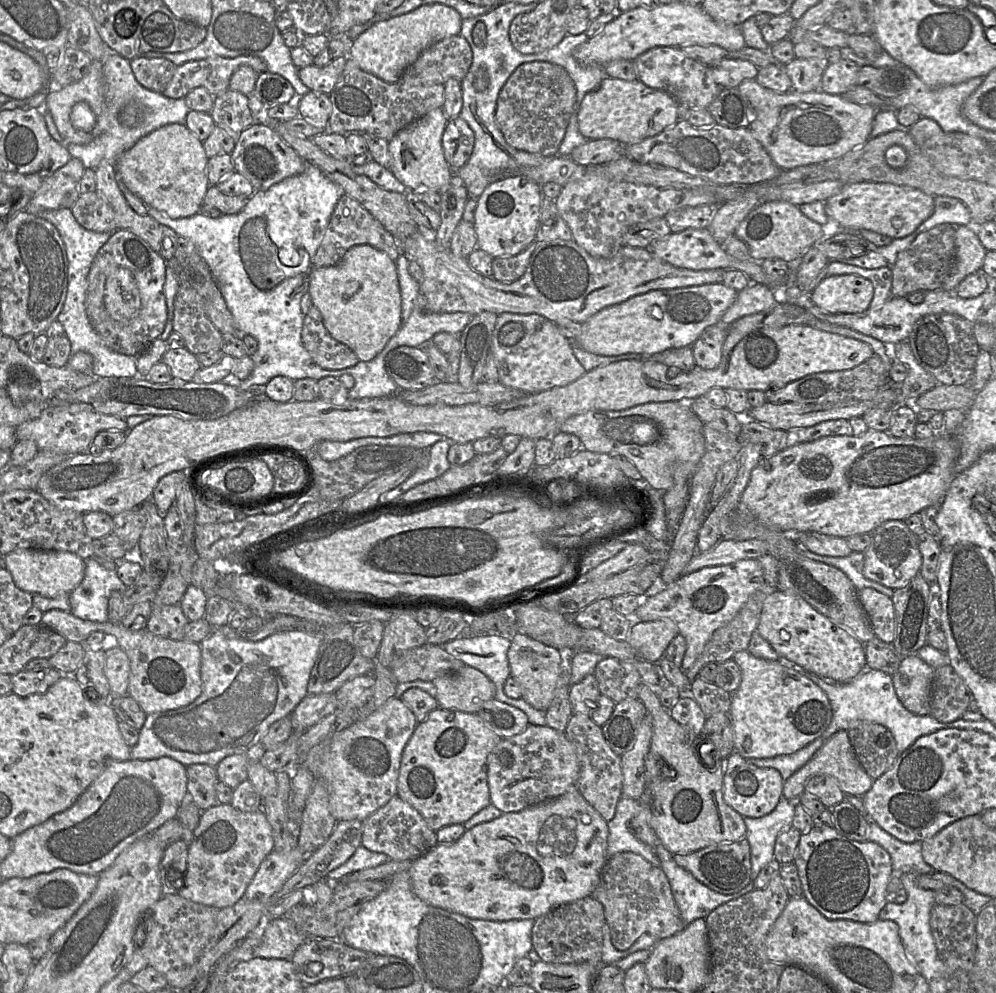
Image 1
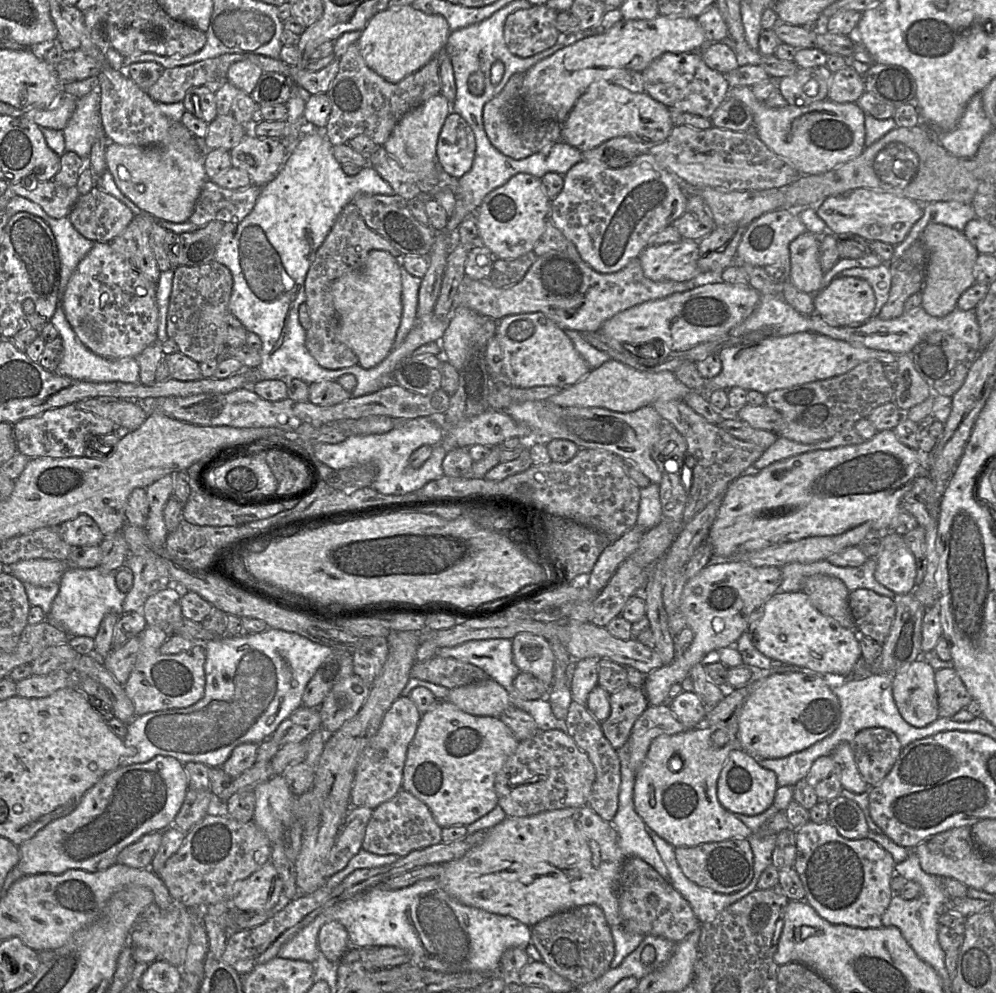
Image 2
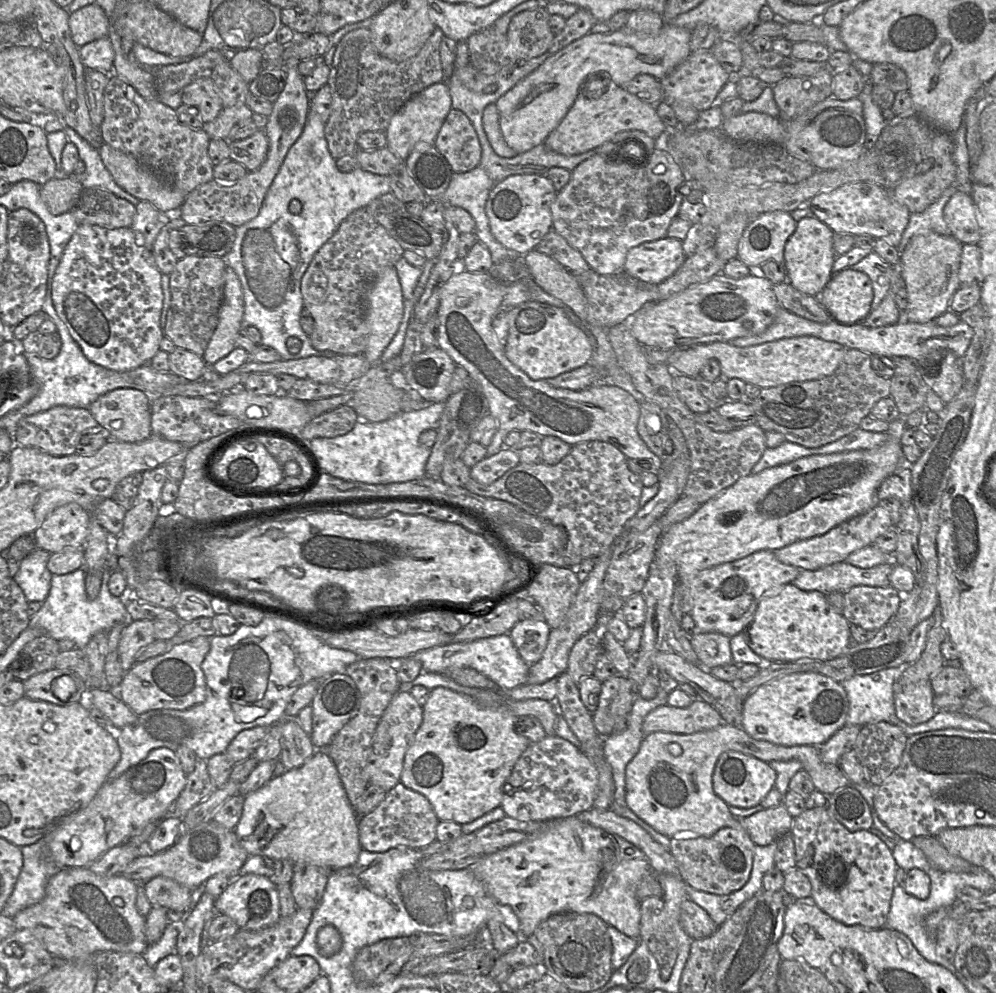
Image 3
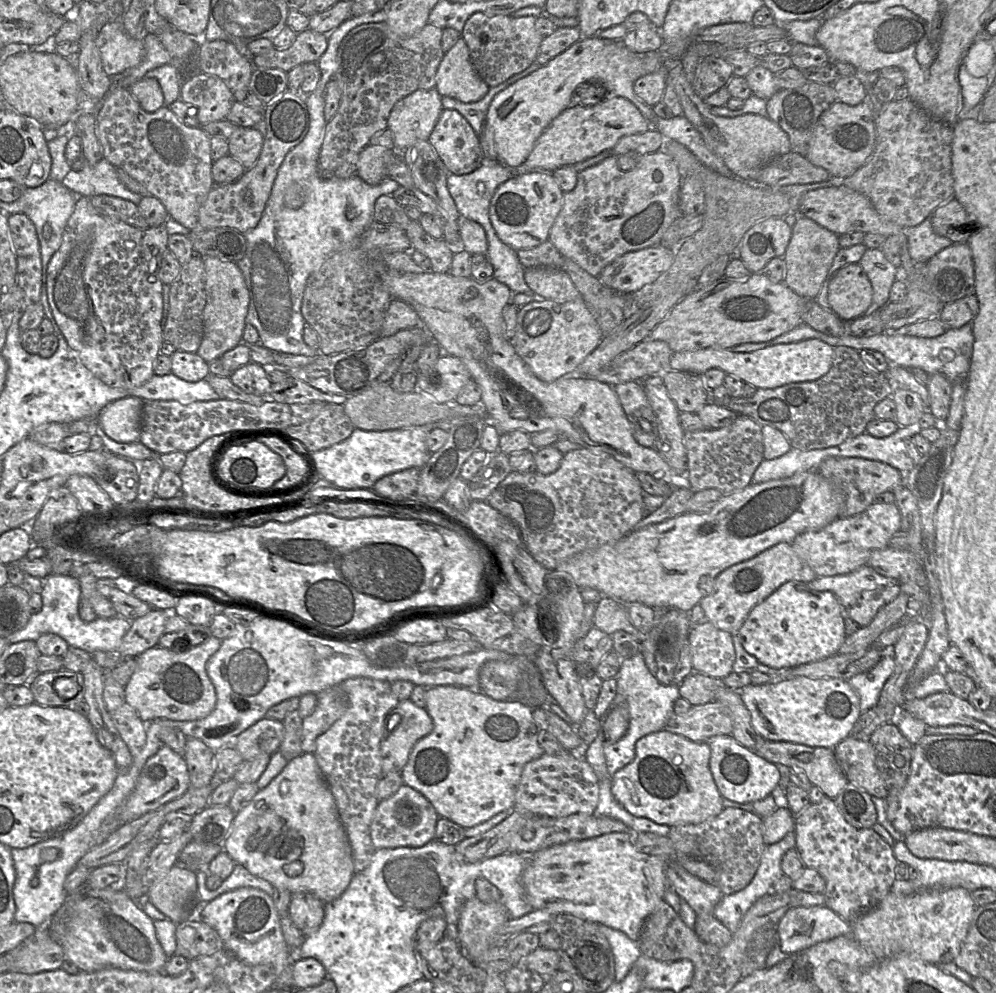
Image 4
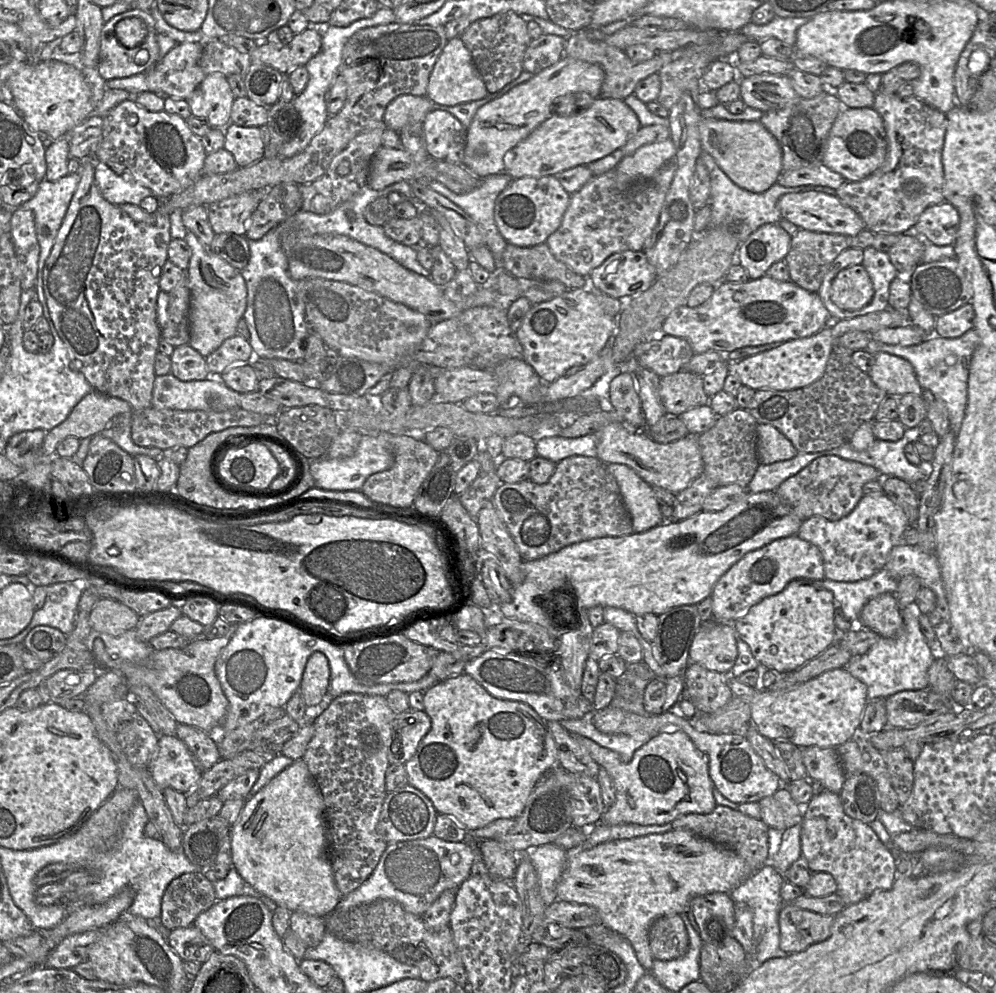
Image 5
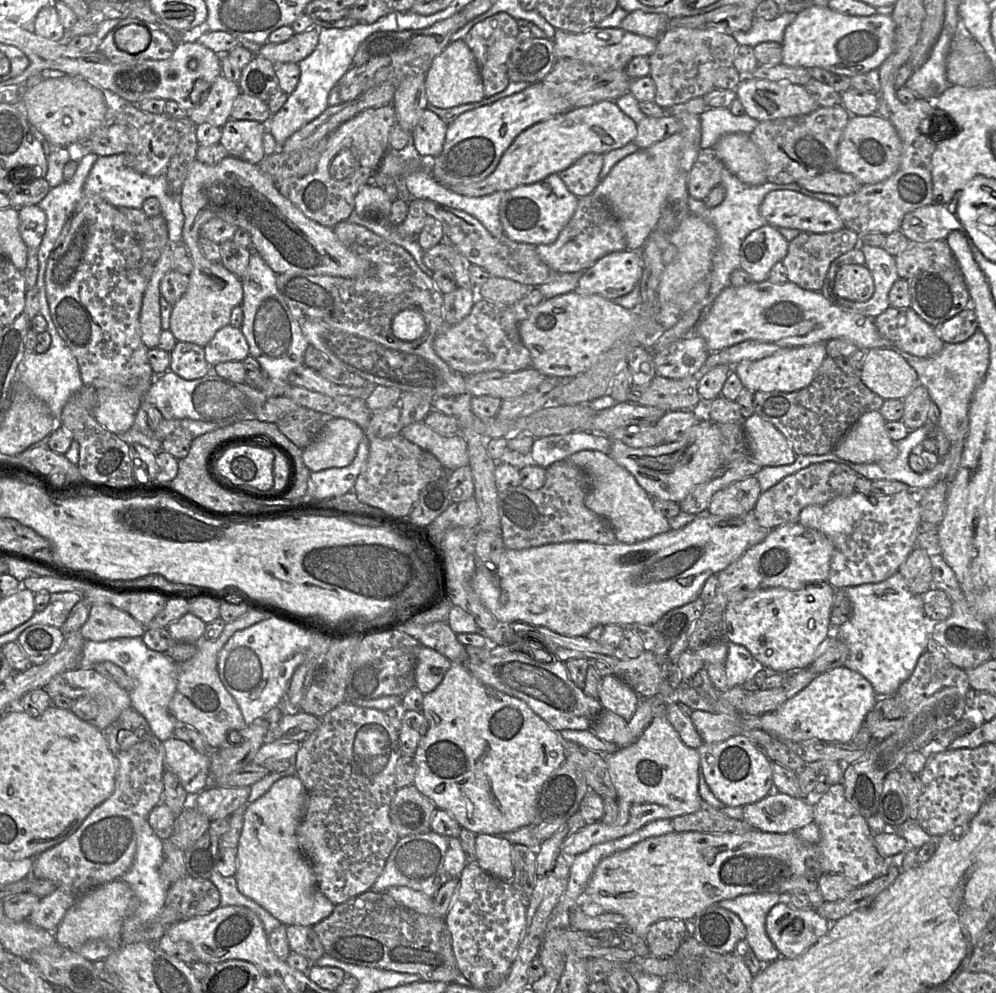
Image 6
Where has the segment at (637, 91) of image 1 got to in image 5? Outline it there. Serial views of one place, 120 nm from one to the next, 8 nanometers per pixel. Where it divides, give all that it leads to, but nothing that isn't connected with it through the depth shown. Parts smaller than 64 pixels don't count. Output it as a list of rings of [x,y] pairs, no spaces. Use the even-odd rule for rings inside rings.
[[[597,98],[582,112],[568,117],[551,115],[504,157],[505,171],[513,180],[541,178],[588,165],[621,149],[641,128],[636,113],[624,102]]]

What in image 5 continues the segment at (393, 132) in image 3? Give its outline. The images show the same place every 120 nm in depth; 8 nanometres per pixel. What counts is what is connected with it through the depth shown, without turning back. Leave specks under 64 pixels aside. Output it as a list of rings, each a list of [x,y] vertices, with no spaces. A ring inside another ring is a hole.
[[[401,95],[393,99],[386,107],[383,122],[396,132],[409,122],[423,122],[433,109],[433,101],[427,96]]]

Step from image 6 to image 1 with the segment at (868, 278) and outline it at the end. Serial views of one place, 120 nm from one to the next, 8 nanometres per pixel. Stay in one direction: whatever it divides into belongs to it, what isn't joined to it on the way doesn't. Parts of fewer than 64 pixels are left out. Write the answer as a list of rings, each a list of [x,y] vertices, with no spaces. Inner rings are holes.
[[[857,274],[832,275],[811,292],[810,301],[832,314],[858,314],[867,311],[873,300],[870,280]]]

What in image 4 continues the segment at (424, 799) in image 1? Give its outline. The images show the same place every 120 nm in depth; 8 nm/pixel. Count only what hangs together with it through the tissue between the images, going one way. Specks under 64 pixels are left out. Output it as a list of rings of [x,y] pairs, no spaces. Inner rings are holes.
[[[443,685],[426,688],[426,711],[433,721],[433,730],[427,736],[421,738],[413,747],[408,762],[401,771],[405,785],[421,793],[434,807],[441,818],[448,819],[461,827],[467,829],[481,824],[498,813],[515,806],[515,792],[520,782],[523,768],[532,760],[538,759],[545,752],[538,743],[537,728],[533,720],[533,709],[520,701],[499,701],[495,700],[481,690],[476,688],[465,688],[459,686]]]

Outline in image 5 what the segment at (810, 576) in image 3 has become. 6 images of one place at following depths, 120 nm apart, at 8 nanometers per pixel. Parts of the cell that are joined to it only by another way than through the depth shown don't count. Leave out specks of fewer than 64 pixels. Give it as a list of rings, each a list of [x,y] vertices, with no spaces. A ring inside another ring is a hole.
[[[883,568],[872,576],[855,582],[834,581],[824,579],[824,587],[834,595],[843,614],[850,622],[860,621],[863,606],[872,598],[883,593],[894,593],[899,581],[892,578]]]

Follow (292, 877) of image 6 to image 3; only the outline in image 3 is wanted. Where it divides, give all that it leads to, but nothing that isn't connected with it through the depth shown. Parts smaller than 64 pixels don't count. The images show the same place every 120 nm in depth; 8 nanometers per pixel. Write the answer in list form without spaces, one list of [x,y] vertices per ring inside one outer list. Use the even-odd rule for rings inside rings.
[[[316,750],[302,766],[247,795],[234,831],[249,856],[311,864],[332,872],[357,862],[363,850],[358,821],[333,761],[324,750]]]

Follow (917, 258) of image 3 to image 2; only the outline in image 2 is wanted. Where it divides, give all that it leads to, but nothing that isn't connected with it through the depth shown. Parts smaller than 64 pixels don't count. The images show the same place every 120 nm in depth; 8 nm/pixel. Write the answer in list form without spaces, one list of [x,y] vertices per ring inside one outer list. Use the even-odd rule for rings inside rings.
[[[928,224],[919,241],[928,251],[921,307],[931,316],[944,317],[956,308],[961,294],[975,283],[973,268],[979,252],[962,231],[943,224]]]

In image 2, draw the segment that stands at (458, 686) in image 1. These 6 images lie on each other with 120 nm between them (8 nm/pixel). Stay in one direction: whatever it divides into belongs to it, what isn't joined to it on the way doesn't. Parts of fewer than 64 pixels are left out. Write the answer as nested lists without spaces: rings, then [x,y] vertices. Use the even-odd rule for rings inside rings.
[[[492,678],[450,689],[446,700],[475,716],[499,718],[504,710],[512,706],[507,691]]]

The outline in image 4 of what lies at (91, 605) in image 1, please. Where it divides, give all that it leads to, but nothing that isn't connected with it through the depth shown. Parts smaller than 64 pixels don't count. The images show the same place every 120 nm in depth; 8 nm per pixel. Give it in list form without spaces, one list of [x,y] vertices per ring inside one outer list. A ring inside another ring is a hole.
[[[50,574],[43,579],[41,596],[42,609],[31,615],[23,629],[12,632],[6,637],[10,643],[24,640],[36,641],[42,634],[54,633],[65,639],[70,646],[88,653],[94,653],[97,650],[119,652],[122,639],[131,628],[132,621],[121,616],[109,619],[97,617],[91,622],[83,621],[78,612],[81,600],[81,586],[78,578],[70,575]]]

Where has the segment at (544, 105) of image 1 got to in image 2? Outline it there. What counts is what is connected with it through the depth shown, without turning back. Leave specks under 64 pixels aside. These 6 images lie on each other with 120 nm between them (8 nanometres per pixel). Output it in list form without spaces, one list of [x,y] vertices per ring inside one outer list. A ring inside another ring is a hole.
[[[512,75],[503,90],[483,108],[484,129],[490,142],[499,152],[515,160],[527,158],[561,141],[562,123],[526,114],[526,103],[521,96],[524,75]]]

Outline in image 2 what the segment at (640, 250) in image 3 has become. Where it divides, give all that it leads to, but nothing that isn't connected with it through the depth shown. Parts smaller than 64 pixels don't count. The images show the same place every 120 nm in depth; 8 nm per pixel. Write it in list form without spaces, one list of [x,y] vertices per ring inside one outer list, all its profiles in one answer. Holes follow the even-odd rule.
[[[683,238],[676,243],[647,246],[639,261],[645,277],[650,280],[684,282],[700,274],[698,255],[699,242]]]

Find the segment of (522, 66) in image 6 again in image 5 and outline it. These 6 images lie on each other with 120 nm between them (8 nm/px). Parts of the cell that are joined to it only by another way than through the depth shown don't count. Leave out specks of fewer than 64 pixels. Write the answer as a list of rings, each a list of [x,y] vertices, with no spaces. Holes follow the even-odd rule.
[[[542,34],[533,39],[526,49],[523,59],[523,71],[534,75],[556,64],[563,56],[566,39],[551,34]]]

